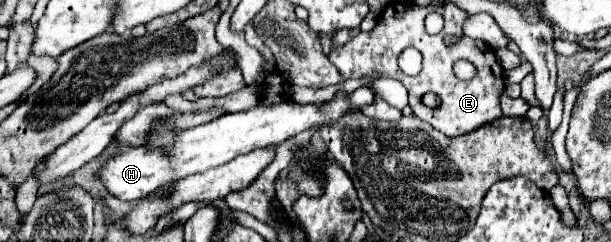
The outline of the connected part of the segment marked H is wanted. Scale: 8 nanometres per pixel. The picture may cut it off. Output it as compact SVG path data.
M360 86L350 94L338 92L332 100L322 104L298 104L294 100L282 100L278 104L256 104L254 108L222 114L212 122L188 128L176 138L174 144L168 144L164 148L126 148L122 154L114 156L112 160L108 160L108 164L104 164L104 168L100 170L100 178L106 184L108 192L120 200L146 198L150 192L170 180L180 180L188 174L206 172L256 148L278 146L286 138L292 138L310 128L320 128L322 124L334 124L348 112L362 110L368 104L374 104L374 92L366 86Z

